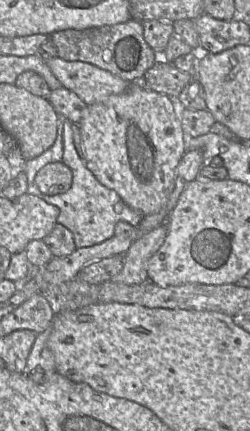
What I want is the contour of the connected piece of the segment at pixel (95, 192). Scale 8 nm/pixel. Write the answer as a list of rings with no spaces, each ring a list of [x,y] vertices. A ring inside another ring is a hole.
[[[69,120],[63,124],[63,156],[62,162],[72,171],[72,185],[63,193],[48,196],[34,188],[32,193],[42,198],[47,203],[59,208],[60,213],[57,223],[68,228],[73,236],[76,248],[90,247],[99,244],[114,236],[114,228],[118,221],[125,221],[137,227],[144,218],[139,211],[128,206],[114,190],[102,185],[91,173],[82,157],[76,151],[73,140],[73,123]]]

